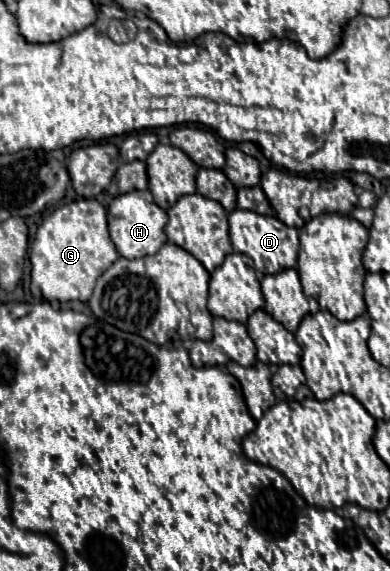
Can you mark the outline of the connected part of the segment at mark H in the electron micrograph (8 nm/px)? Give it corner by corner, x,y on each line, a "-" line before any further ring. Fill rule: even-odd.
130,191
114,197
108,205
108,229
110,239
116,245
118,253
126,259
142,259
146,255
154,255
164,243
164,225
168,221
168,215
164,209
160,209
150,191

